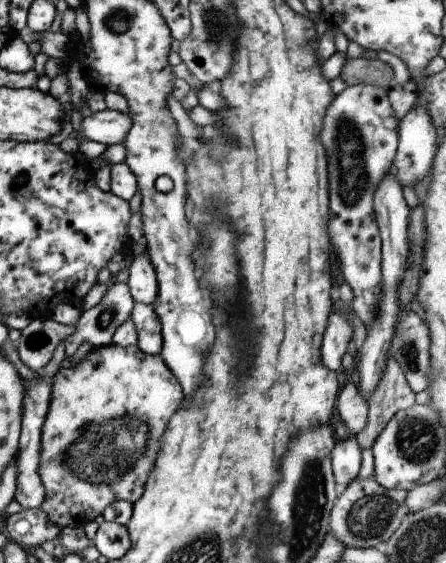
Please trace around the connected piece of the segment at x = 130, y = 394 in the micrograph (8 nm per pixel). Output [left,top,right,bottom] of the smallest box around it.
[37,343,183,529]

